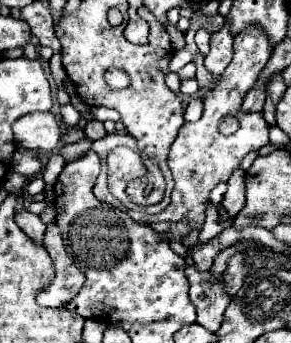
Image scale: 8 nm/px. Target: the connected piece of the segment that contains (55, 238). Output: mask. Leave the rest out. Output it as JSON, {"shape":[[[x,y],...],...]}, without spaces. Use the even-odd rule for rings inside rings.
{"shape":[[[51,224],[45,232],[45,248],[55,264],[55,280],[43,292],[39,292],[39,304],[49,308],[65,308],[73,300],[85,282],[83,272],[75,266],[71,256],[63,248],[59,226]]]}

